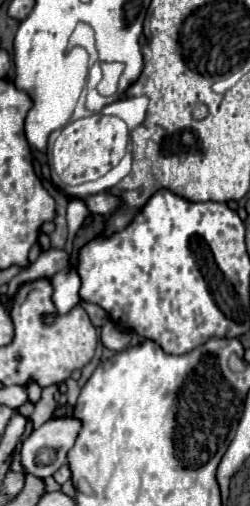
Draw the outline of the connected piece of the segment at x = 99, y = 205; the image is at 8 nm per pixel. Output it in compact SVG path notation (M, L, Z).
M97 193L97 195L85 197L83 201L85 201L87 209L95 215L109 215L111 211L115 211L119 207L119 199L111 193Z

